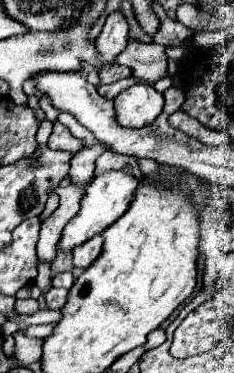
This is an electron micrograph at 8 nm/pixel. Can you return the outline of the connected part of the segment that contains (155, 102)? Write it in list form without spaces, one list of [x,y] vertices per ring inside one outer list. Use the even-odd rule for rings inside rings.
[[[137,83],[121,91],[115,99],[115,119],[123,127],[145,127],[153,123],[163,109],[163,95],[153,85]]]

